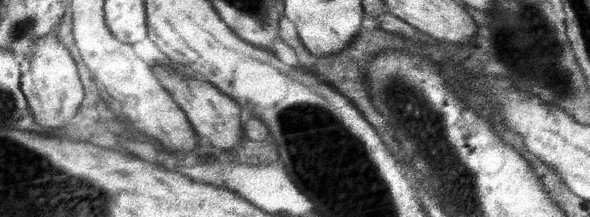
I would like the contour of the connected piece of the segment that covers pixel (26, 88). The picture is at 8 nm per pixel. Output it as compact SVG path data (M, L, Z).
M49 32L37 39L34 45L29 71L20 76L21 91L26 97L29 111L41 128L69 125L74 122L74 117L80 117L78 109L84 100L77 64L56 33Z

